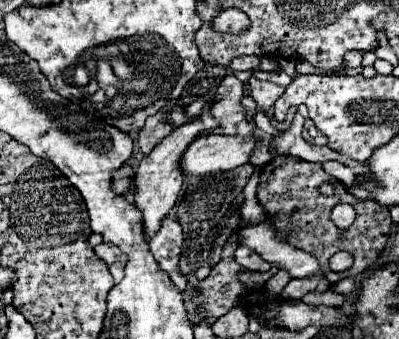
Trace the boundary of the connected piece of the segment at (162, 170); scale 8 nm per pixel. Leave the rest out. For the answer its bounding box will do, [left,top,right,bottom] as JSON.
[134,105,218,239]

